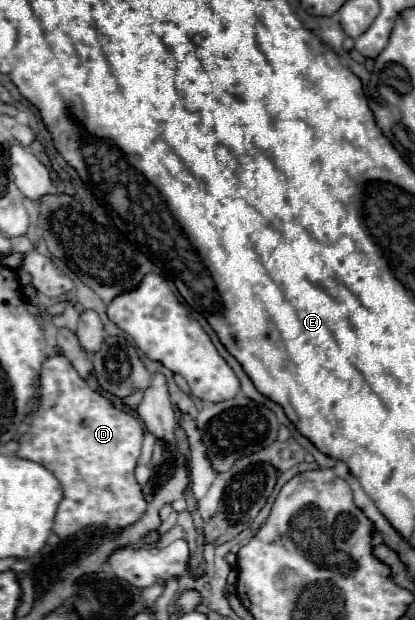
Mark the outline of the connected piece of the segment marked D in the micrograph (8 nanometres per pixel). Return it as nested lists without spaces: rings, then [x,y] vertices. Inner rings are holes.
[[[56,352],[42,362],[40,370],[40,406],[32,414],[32,424],[26,434],[18,440],[16,456],[24,460],[32,460],[44,468],[48,468],[62,484],[64,498],[58,506],[54,520],[54,534],[64,540],[70,534],[76,534],[82,528],[100,528],[104,536],[118,532],[130,524],[136,524],[146,512],[146,498],[142,494],[142,486],[134,478],[134,468],[140,458],[144,426],[130,412],[118,410],[108,398],[92,390],[86,380],[80,378],[70,360]]]

